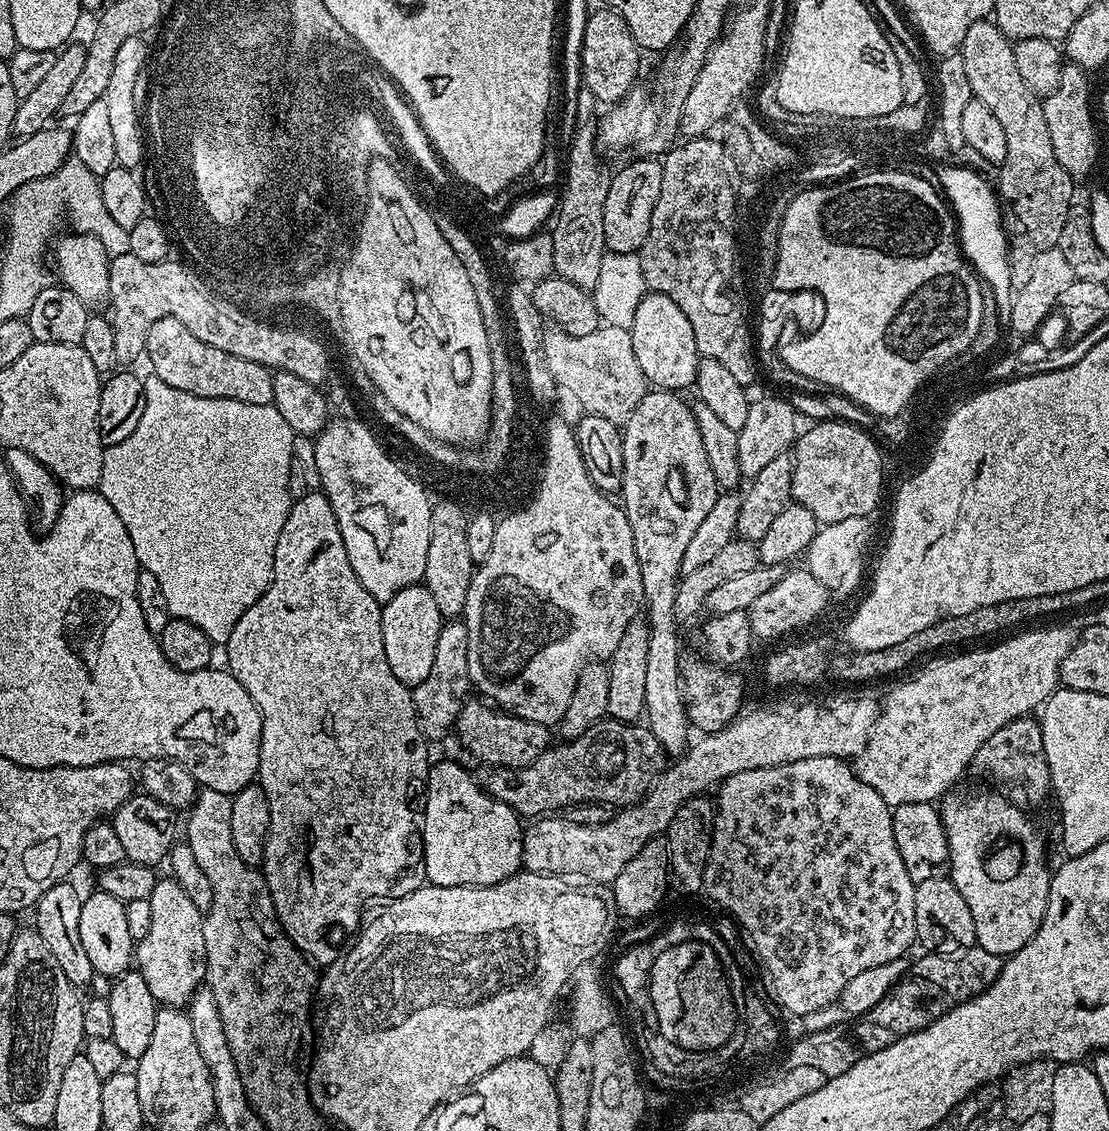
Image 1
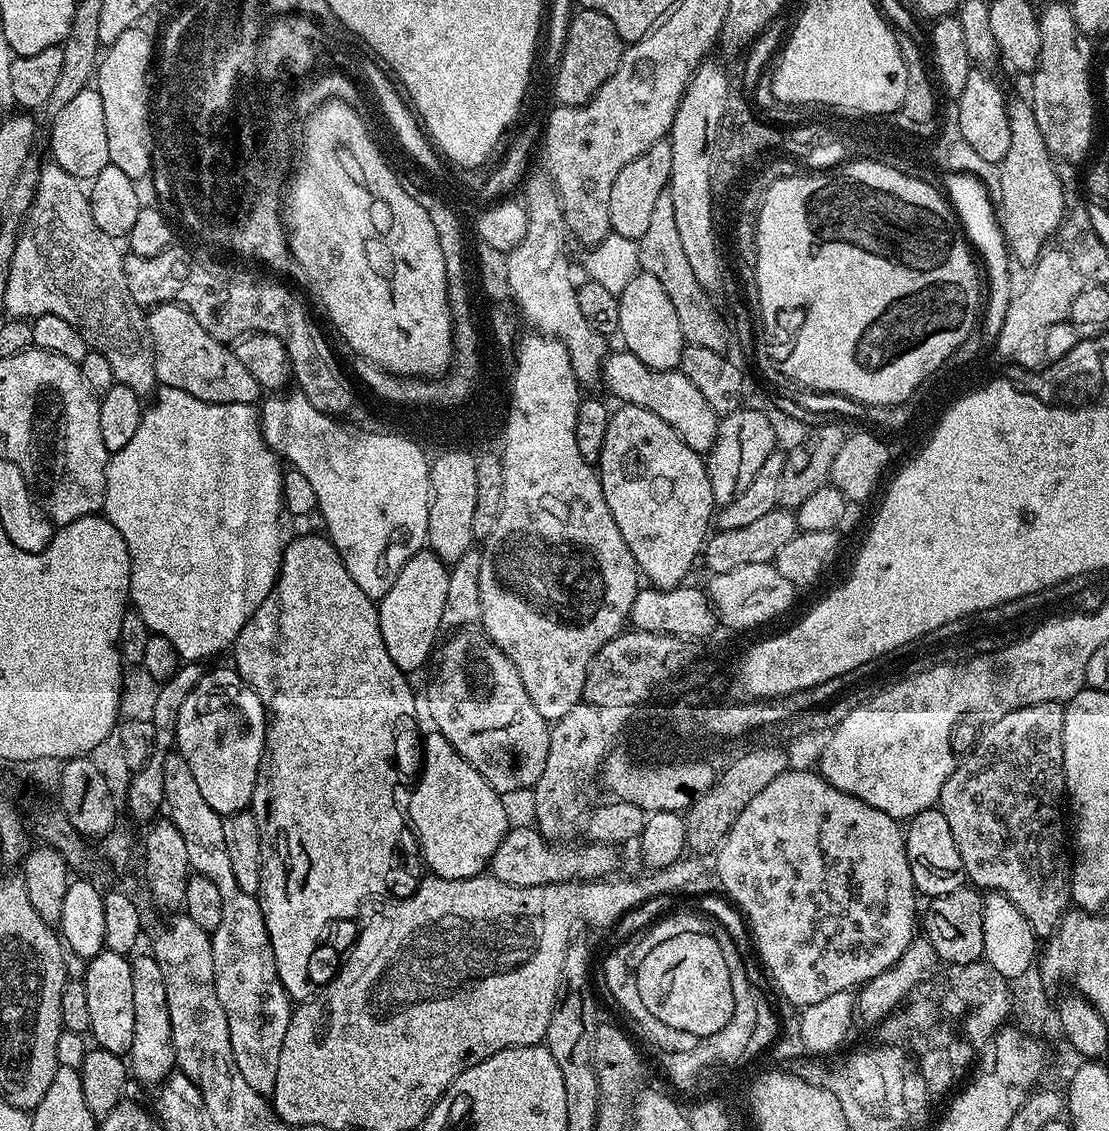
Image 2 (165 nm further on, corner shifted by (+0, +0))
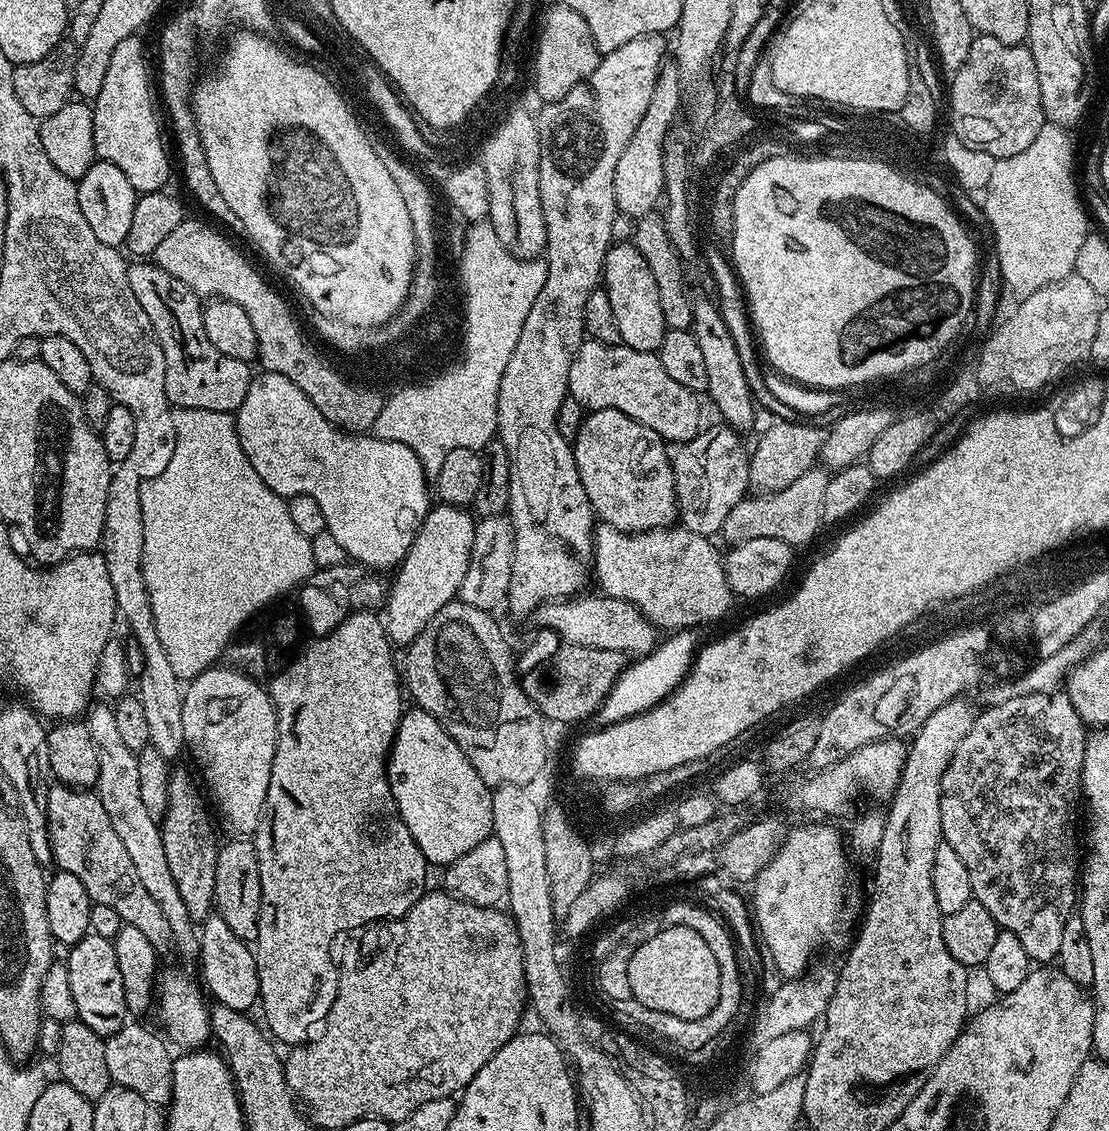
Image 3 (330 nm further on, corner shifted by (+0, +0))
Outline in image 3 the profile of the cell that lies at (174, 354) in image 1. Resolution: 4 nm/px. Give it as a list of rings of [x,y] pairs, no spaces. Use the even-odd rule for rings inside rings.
[[[136,262],[128,269],[130,290],[134,290],[134,298],[138,298],[138,306],[146,310],[146,318],[150,318],[150,326],[162,346],[162,354],[166,358],[166,398],[173,409],[193,408],[194,410],[218,410],[233,414],[242,406],[242,398],[246,398],[246,390],[250,386],[254,372],[250,370],[249,361],[235,360],[227,354],[218,354],[218,349],[206,338],[204,310],[201,297],[196,295],[186,282],[178,282],[174,274],[166,274],[154,262]]]

